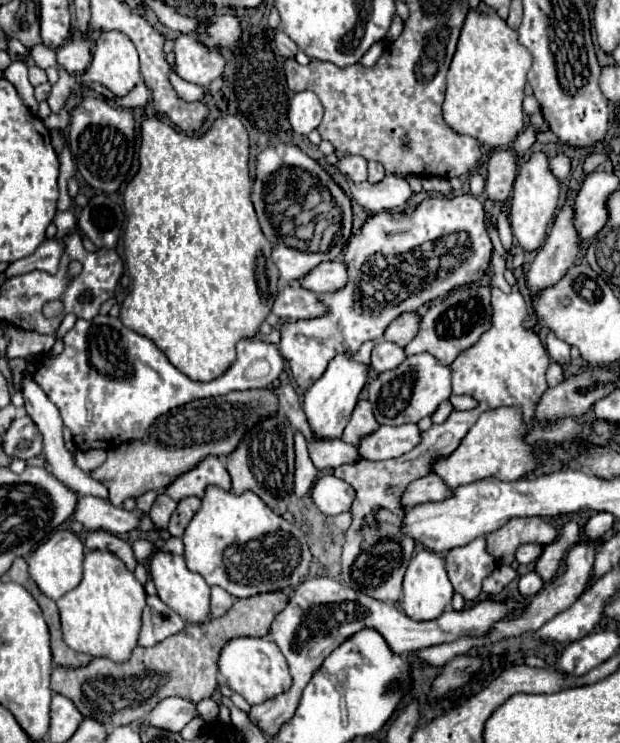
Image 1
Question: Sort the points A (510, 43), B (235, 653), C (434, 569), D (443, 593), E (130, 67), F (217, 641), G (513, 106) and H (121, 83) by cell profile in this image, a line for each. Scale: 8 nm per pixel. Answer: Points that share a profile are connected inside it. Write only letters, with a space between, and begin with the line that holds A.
A G
B
C D
E H
F

